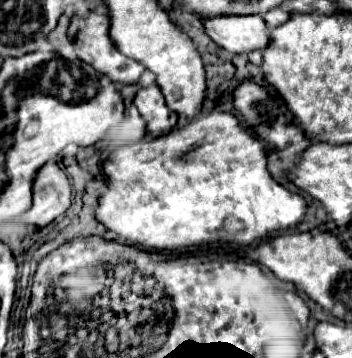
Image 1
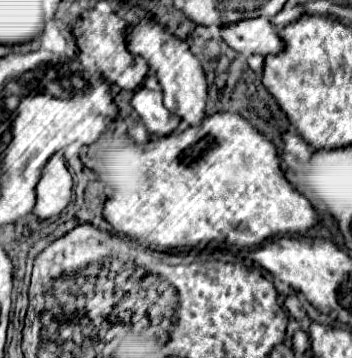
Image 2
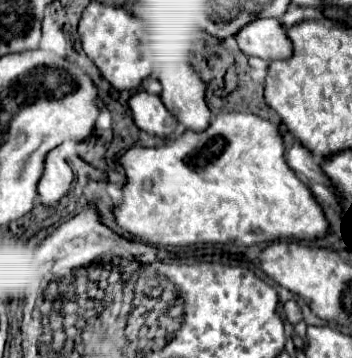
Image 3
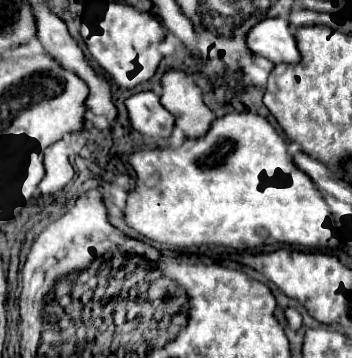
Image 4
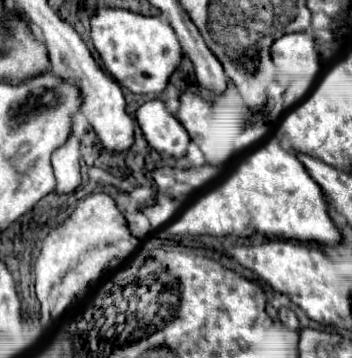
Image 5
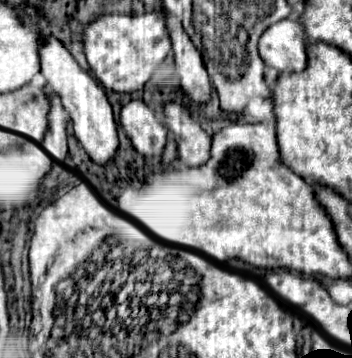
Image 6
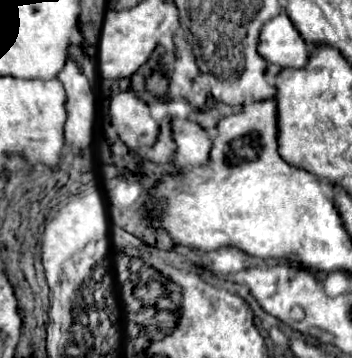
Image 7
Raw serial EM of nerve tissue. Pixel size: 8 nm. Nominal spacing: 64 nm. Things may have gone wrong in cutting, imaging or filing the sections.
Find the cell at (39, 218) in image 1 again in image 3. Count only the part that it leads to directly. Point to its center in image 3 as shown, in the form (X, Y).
(56, 182)

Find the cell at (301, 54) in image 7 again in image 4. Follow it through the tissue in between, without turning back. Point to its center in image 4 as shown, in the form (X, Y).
(273, 39)

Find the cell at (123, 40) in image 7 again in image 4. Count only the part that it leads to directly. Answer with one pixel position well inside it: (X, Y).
(125, 43)

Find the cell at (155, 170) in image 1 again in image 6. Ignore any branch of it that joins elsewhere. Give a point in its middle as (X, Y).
(243, 204)

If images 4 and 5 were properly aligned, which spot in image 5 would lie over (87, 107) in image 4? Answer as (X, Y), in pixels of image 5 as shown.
(97, 117)

